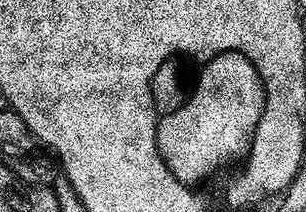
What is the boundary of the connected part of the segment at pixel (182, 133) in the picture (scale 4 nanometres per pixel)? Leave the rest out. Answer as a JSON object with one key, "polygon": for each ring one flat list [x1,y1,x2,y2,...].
{"polygon":[[221,52,203,65,194,93,191,92,177,110,161,114,157,123,157,149,162,161,178,179,189,185,199,184,200,179,208,178,222,165,245,158,266,110,266,89,262,75,242,52]]}

